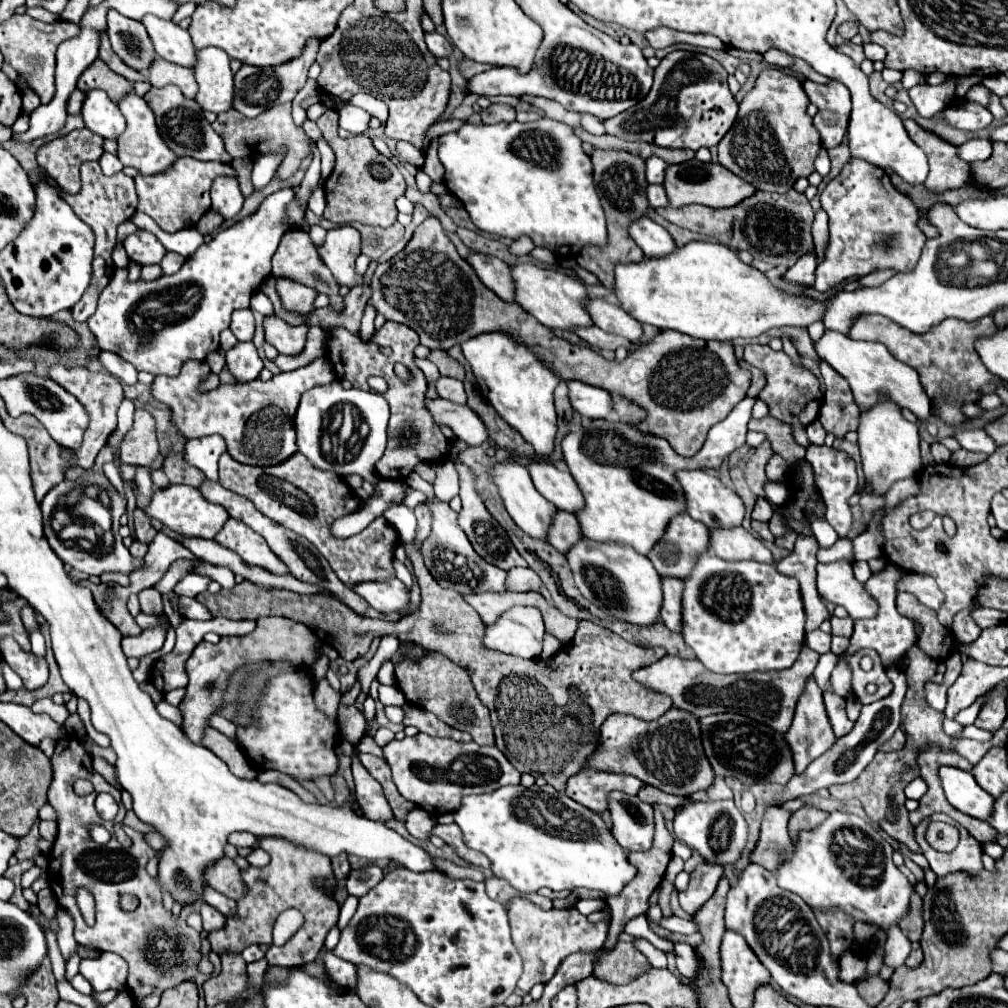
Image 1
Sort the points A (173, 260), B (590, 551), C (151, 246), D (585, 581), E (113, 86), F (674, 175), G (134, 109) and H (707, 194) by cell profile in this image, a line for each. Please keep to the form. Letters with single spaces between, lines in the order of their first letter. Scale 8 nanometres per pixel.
A
B D
C
E
F H
G

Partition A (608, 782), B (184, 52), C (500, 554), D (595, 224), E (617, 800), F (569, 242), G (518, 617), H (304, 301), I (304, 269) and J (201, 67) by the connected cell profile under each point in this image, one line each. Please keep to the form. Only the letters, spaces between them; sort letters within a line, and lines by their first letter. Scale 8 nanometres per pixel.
A
B
C
D F
E
G
H
I
J

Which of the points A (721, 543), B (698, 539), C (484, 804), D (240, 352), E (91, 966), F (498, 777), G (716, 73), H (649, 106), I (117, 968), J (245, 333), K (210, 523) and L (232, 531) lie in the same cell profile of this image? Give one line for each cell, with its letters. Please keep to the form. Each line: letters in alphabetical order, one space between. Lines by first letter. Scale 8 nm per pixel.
A
B
C
D
E I
F
G H
J
K
L

